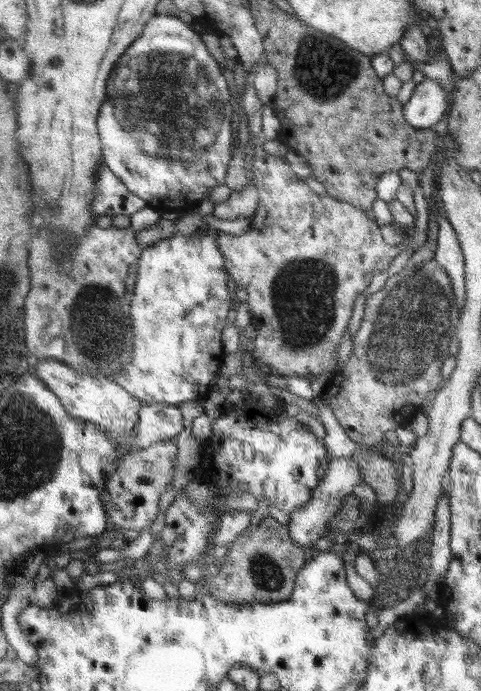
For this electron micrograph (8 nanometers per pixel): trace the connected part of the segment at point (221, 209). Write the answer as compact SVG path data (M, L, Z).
M247 182L242 192L233 192L224 203L216 203L213 215L218 220L236 220L240 214L251 217L258 208L259 194L257 187Z

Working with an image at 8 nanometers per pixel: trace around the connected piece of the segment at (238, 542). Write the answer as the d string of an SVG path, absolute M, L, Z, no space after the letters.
M266 517L257 526L248 526L238 535L236 540L229 542L229 545L228 553L214 562L219 567L219 573L212 576L204 572L205 592L210 592L210 595L225 603L246 605L250 603L277 603L290 598L295 587L296 576L306 562L306 552L298 543L294 544L290 538L288 526L278 523L273 517Z

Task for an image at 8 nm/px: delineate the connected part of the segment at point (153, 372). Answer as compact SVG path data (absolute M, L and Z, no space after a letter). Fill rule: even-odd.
M180 230L177 235L165 240L159 241L157 244L143 249L141 256L137 261L138 279L134 286L134 294L132 294L130 303L130 326L132 326L132 356L131 360L125 364L119 372L116 372L112 378L124 390L127 390L133 397L136 397L143 405L150 403L166 403L169 405L180 405L182 402L190 402L190 400L204 400L211 389L211 383L217 376L217 372L223 364L225 358L225 350L222 344L222 331L227 322L226 317L230 312L231 298L227 284L227 275L224 267L224 260L218 246L215 242L215 236L218 231L210 230L203 232L200 230L195 236L182 234Z

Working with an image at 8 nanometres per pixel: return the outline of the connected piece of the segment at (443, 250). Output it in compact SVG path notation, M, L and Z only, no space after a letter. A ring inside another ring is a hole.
M438 215L438 246L433 261L444 268L451 279L455 292L456 309L461 315L461 309L465 304L465 261L460 249L456 231L450 225L450 221Z

